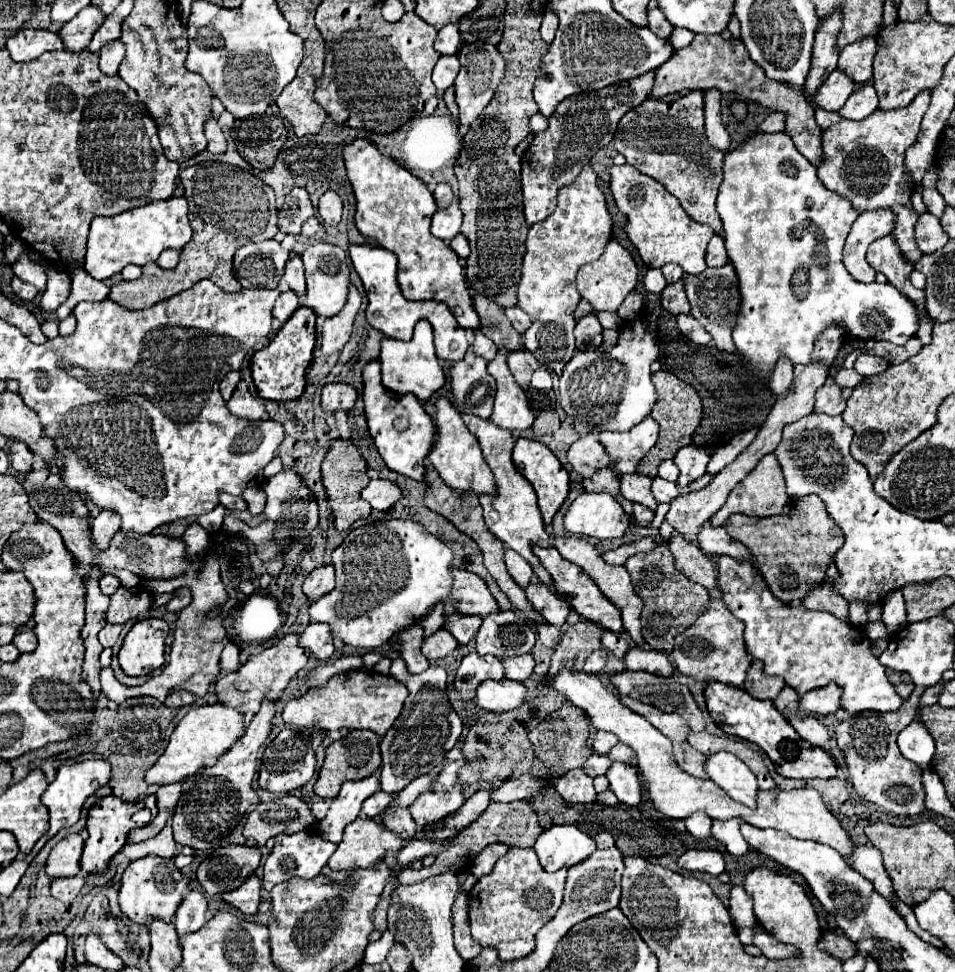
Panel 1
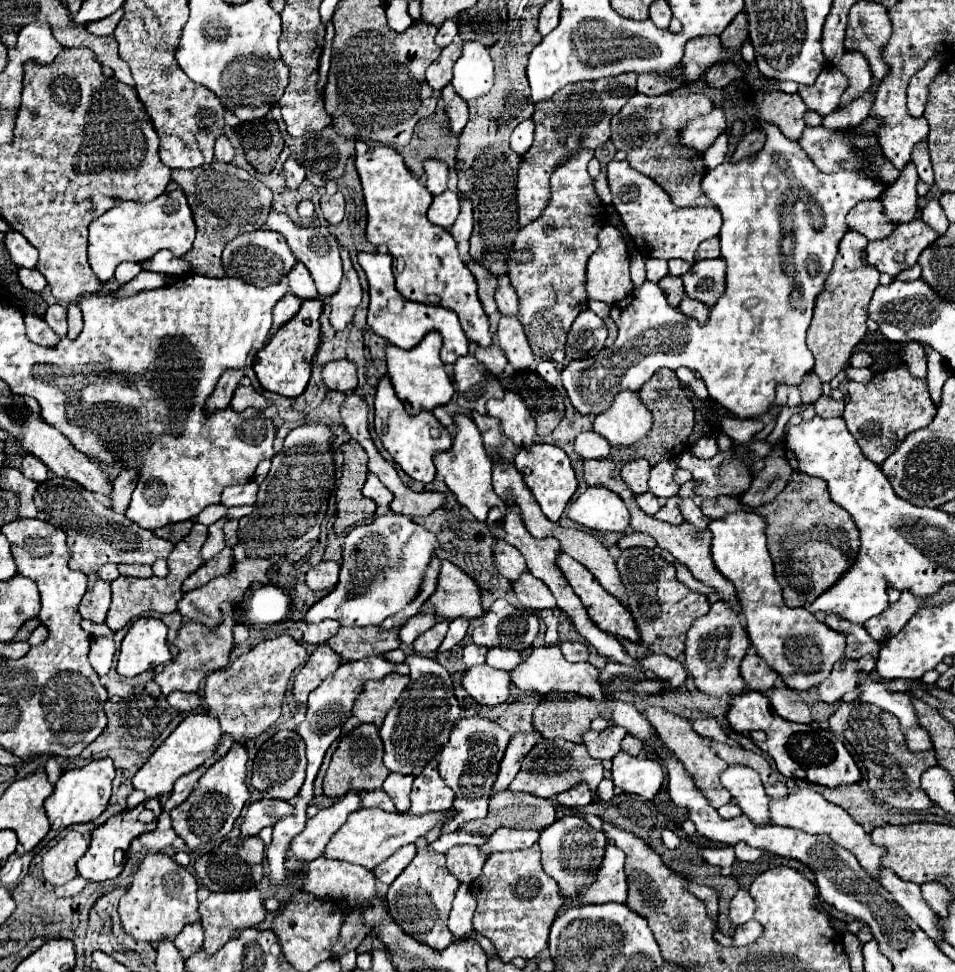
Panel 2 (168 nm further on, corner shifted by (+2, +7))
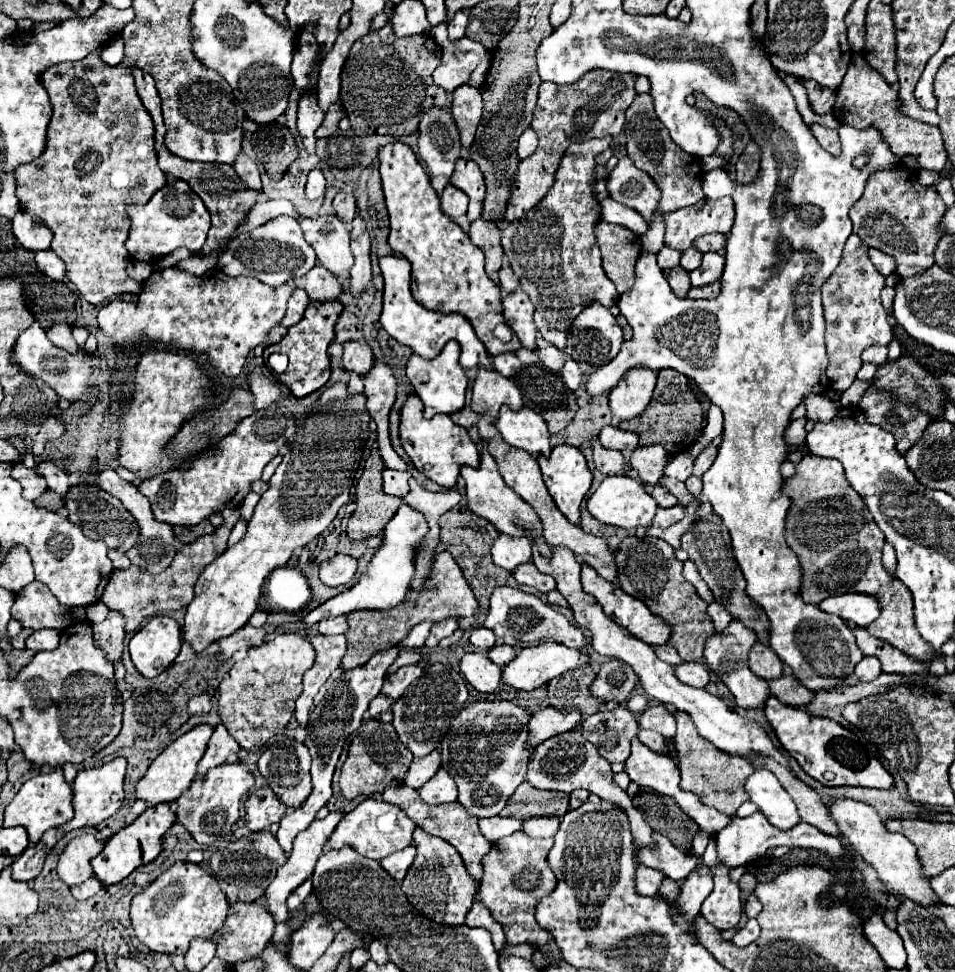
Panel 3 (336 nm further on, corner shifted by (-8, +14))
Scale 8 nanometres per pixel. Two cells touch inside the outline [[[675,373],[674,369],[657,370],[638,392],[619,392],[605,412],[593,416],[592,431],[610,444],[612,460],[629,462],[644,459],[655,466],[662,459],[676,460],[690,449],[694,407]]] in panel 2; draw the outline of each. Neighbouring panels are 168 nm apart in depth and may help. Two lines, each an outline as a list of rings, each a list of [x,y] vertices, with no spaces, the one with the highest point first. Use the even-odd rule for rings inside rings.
[[[661,368],[641,386],[638,394],[641,402],[653,415],[653,424],[648,436],[630,447],[611,447],[610,457],[614,461],[629,462],[630,460],[648,460],[655,466],[662,459],[676,460],[690,449],[690,434],[694,427],[694,407],[690,397],[677,378],[674,369]]]
[[[622,391],[615,396],[613,403],[605,412],[593,416],[594,428],[592,431],[603,436],[610,447],[630,447],[639,440],[648,436],[653,424],[653,415],[650,414],[645,404],[641,402],[638,392]]]

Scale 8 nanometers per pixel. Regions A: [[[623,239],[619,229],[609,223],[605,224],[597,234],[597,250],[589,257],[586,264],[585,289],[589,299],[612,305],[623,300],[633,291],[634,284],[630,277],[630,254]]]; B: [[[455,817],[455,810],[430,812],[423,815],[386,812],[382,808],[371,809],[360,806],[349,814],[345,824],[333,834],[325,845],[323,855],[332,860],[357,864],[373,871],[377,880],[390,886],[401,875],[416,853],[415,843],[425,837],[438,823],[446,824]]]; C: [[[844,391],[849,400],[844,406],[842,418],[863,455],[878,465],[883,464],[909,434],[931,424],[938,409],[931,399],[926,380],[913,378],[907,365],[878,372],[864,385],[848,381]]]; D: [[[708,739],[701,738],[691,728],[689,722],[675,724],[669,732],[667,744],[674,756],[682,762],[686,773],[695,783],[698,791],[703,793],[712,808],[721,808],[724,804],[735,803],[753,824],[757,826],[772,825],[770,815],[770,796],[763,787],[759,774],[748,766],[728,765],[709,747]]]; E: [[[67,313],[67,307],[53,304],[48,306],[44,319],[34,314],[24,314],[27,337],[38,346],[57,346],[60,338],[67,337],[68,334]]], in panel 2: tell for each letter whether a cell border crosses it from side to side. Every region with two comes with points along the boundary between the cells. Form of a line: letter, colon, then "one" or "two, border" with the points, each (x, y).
A: one
B: two, border (414, 843), (399, 847), (371, 870)
C: one
D: two, border (728, 765), (720, 774), (719, 780), (729, 792), (733, 801)
E: two, border (44, 318), (48, 327), (59, 339)

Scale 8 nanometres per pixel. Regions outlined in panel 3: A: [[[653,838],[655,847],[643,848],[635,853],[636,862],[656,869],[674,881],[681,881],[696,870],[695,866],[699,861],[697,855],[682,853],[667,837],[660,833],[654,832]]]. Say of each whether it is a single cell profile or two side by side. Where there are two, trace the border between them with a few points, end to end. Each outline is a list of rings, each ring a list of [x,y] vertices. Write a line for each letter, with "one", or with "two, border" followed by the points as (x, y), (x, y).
A: one

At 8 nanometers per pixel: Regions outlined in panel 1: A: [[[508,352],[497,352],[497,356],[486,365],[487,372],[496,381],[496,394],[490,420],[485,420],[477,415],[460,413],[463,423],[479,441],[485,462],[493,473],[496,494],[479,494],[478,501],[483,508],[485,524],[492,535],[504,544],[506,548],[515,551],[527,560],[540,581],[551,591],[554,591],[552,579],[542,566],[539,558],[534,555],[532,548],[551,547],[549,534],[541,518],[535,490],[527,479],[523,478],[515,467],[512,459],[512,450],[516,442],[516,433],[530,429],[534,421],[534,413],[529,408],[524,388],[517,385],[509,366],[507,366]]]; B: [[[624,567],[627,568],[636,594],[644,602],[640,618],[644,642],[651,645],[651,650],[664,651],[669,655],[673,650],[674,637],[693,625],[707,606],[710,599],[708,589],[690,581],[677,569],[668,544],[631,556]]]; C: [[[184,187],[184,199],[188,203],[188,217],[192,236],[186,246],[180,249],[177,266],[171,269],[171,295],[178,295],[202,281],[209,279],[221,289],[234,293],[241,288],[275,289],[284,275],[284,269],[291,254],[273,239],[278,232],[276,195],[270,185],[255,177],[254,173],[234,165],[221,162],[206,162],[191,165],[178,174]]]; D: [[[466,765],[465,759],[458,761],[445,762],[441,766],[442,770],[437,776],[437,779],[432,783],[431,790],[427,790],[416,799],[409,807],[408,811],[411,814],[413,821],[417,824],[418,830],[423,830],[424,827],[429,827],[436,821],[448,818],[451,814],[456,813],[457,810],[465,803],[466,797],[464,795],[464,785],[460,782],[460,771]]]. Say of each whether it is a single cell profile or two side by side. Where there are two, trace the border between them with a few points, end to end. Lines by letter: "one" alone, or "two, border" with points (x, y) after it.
A: two, border (489, 420), (502, 427), (515, 433)
B: one
C: two, border (272, 239), (247, 242), (233, 254), (232, 271), (242, 287)
D: one

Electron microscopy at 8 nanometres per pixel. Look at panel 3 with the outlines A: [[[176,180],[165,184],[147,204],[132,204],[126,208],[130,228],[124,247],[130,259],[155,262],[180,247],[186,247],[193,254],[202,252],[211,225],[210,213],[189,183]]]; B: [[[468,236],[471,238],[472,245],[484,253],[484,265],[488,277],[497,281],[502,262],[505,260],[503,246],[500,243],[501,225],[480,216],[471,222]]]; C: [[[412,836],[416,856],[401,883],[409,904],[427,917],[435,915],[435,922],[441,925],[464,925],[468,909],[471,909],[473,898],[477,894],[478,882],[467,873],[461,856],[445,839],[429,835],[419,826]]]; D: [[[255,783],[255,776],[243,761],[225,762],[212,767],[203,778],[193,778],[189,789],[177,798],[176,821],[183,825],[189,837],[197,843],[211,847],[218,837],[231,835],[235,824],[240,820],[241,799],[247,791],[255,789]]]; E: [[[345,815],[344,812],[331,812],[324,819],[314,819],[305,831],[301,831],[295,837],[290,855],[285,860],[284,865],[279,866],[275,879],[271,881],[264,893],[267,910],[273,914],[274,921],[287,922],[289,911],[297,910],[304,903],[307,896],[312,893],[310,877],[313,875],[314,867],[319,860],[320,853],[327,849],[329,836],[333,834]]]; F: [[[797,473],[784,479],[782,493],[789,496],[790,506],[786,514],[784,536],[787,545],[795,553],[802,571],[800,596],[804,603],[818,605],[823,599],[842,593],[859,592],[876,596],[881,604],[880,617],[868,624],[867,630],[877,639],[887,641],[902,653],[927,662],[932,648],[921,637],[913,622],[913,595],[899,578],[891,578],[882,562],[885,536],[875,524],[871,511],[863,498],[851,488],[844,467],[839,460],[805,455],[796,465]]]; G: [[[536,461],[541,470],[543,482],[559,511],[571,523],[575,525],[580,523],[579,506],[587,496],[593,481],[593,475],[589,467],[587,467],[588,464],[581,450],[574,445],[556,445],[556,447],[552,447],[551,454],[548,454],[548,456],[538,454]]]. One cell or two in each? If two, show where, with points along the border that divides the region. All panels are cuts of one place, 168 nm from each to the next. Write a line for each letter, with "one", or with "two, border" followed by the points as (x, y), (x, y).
A: one
B: one
C: one
D: one
E: two, border (310, 878), (303, 880), (289, 894), (285, 902), (289, 910)
F: one
G: one

